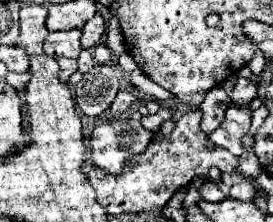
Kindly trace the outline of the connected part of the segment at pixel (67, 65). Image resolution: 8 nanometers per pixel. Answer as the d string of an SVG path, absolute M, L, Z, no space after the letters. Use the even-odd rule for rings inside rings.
M57 57L57 63L59 63L59 79L63 79L63 83L67 83L69 75L77 71L77 61L67 59L67 57Z

